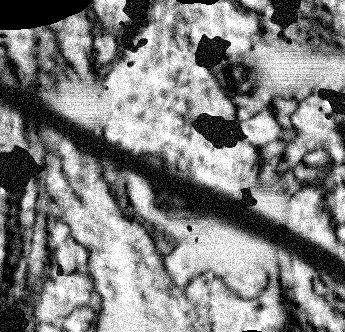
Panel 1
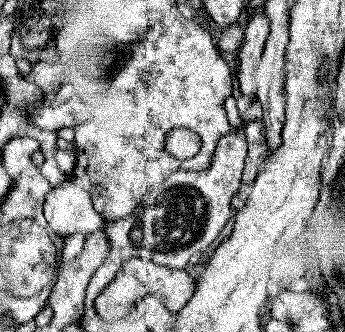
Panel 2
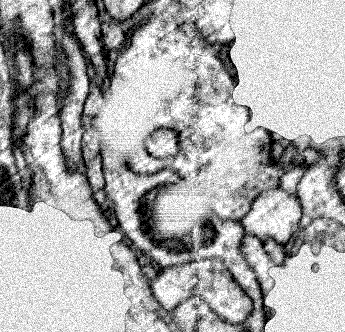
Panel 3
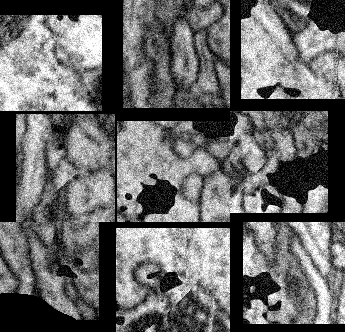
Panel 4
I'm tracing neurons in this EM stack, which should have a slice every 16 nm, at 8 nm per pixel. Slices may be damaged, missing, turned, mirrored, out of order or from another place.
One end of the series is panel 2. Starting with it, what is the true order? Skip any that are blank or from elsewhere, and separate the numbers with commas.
2, 3, 1, 4

